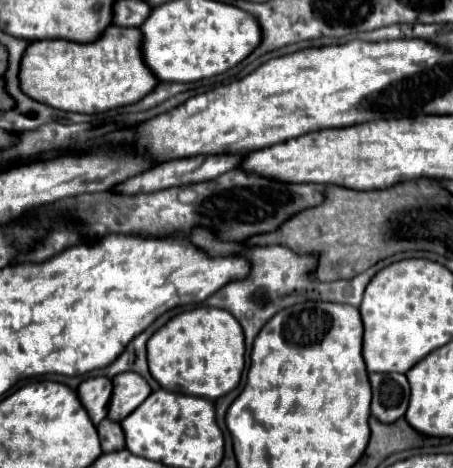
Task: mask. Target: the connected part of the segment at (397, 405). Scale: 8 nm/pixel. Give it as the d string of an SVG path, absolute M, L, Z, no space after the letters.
M371 373L373 401L371 413L381 423L393 423L405 415L409 403L409 383L401 373Z

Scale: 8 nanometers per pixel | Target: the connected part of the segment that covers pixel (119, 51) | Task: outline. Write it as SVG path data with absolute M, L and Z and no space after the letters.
M109 25L101 33L101 37L95 39L93 43L73 43L63 39L35 41L25 49L19 69L19 87L27 97L65 113L105 113L109 109L131 105L137 103L141 97L145 97L155 85L157 85L155 77L151 77L151 73L143 69L143 57L139 57L137 27L127 29L127 27Z

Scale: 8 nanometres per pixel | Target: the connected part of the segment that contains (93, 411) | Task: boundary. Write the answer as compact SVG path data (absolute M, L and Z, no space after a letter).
M103 375L89 377L77 387L79 401L83 403L83 407L87 409L89 417L95 425L99 425L99 421L103 421L107 415L107 401L111 397L111 389L113 389L111 379L103 377Z

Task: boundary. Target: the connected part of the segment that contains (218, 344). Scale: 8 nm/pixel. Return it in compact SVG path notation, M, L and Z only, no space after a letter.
M195 307L167 321L147 341L147 359L153 379L167 391L215 401L239 385L245 367L245 343L239 321L223 309Z

